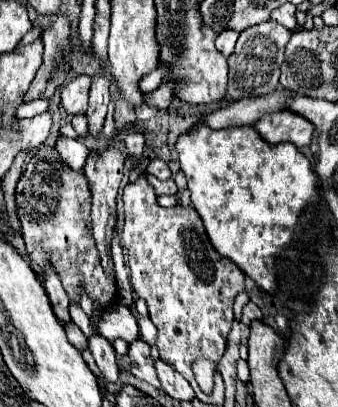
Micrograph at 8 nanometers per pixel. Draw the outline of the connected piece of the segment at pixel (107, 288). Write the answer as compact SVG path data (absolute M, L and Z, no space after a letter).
M42 147L34 153L34 157L26 165L26 173L18 181L16 187L16 205L18 205L18 219L22 225L22 237L26 243L26 251L32 259L34 265L42 267L44 261L50 261L70 297L70 301L78 301L80 297L80 287L84 285L88 295L94 301L100 301L104 307L110 307L116 299L116 285L114 281L102 271L98 251L94 245L92 237L92 225L90 225L90 189L88 189L88 179L64 165L60 161L60 155L56 153L54 147Z

